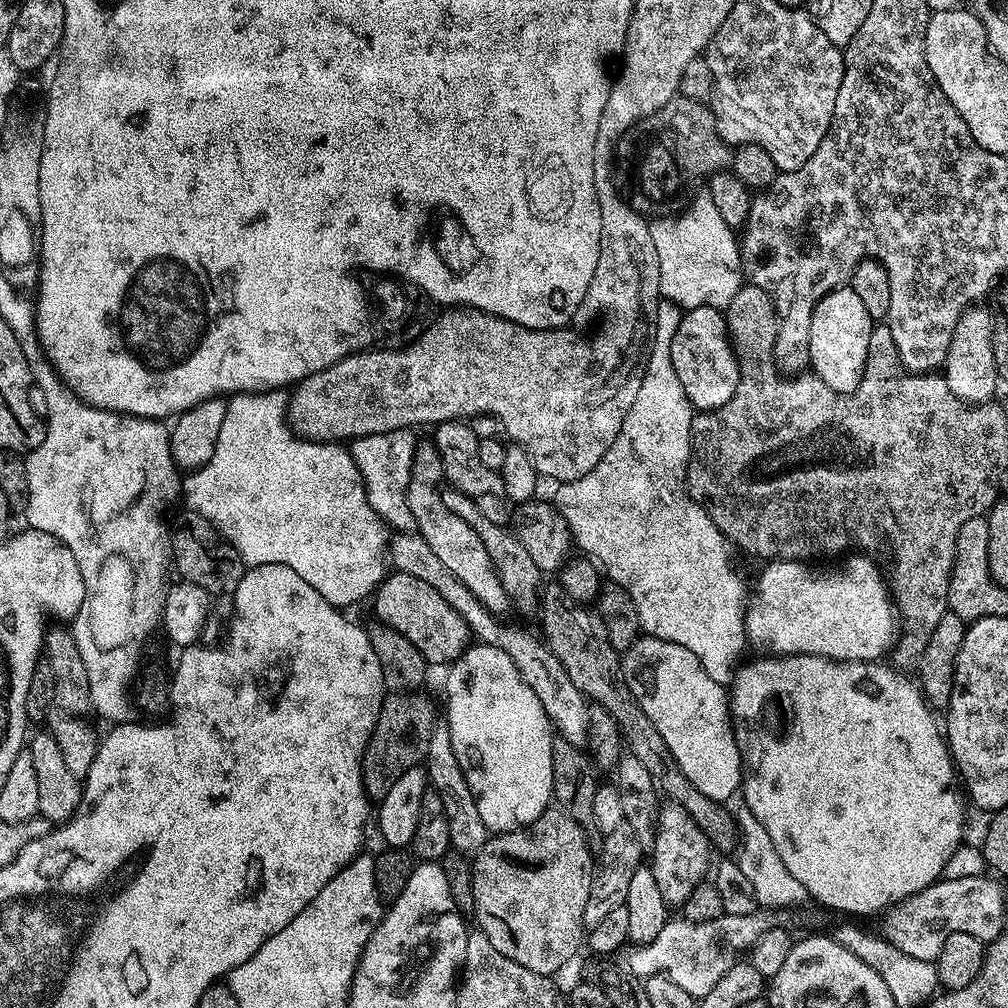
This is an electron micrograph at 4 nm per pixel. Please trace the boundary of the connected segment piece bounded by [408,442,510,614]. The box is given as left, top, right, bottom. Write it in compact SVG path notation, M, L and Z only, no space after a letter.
M417 443L416 453L413 456L413 468L410 470L408 486L408 502L411 513L414 514L418 524L419 536L424 539L426 546L434 550L438 562L466 586L466 590L485 608L487 612L499 614L504 612L510 605L510 598L500 581L500 573L490 562L490 554L486 554L486 546L482 546L482 538L462 522L450 510L446 510L446 502L440 497L441 485L445 483L444 471L442 470L442 458L436 452L435 443Z

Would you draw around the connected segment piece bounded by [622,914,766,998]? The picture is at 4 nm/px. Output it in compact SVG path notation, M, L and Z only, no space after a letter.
M759 915L719 916L706 922L694 922L683 918L672 918L658 938L649 944L638 944L629 947L623 953L623 967L634 976L647 978L650 976L668 976L670 982L682 986L686 994L702 997L710 994L710 990L730 970L730 966L741 963L740 956L747 953L758 942L764 933L765 921L759 920Z

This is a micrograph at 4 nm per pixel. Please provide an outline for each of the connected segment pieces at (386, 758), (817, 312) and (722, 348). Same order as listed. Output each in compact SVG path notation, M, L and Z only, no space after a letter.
M388 694L378 714L372 736L364 751L364 761L360 764L360 780L364 784L364 794L369 801L379 802L386 798L390 786L406 774L406 770L419 768L425 763L430 746L430 730L434 723L432 704L423 700L420 694Z
M841 286L828 291L814 306L808 335L808 363L811 371L820 377L830 390L852 392L864 377L866 354L874 322L866 314L858 294L851 286Z
M710 306L687 309L680 317L680 325L672 339L670 358L678 374L678 382L688 395L693 409L721 408L736 393L740 381L740 364L730 343L725 313Z

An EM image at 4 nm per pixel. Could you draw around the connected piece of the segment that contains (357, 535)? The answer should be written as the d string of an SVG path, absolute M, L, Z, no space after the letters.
M277 390L275 392L242 392L233 395L226 406L226 418L222 421L222 430L218 430L218 438L214 446L214 454L210 462L204 467L197 468L191 473L188 480L188 505L191 511L196 512L206 522L216 527L217 532L227 540L234 550L244 559L245 565L257 568L263 564L277 564L278 566L290 566L298 578L310 582L322 598L326 598L328 604L345 606L344 604L356 604L373 595L386 575L386 540L384 544L384 532L386 525L374 512L370 502L367 501L366 486L363 484L362 474L355 465L347 447L336 442L317 442L298 438L288 418L288 402L290 396L287 391Z

